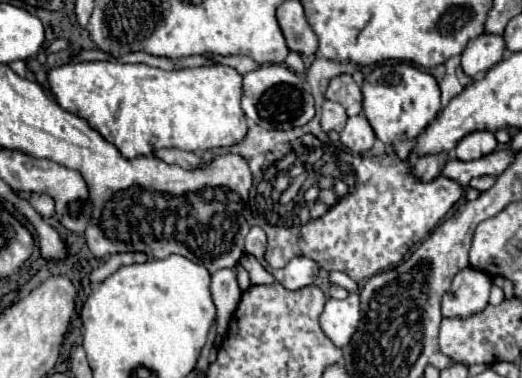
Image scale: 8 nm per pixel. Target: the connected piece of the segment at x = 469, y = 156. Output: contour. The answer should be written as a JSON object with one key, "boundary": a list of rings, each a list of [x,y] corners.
{"boundary":[[[471,132],[467,134],[455,148],[455,156],[459,160],[477,160],[481,156],[487,156],[491,154],[493,150],[497,148],[497,140],[495,140],[495,134],[493,132]]]}

